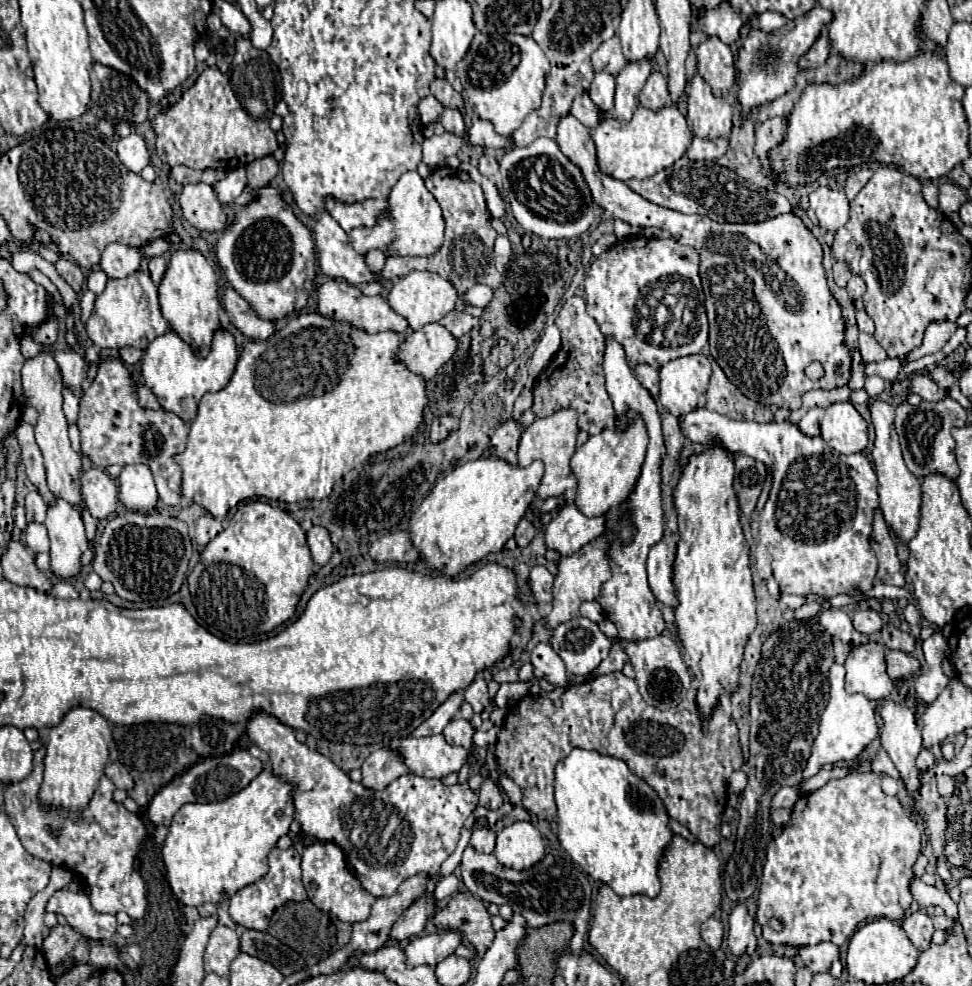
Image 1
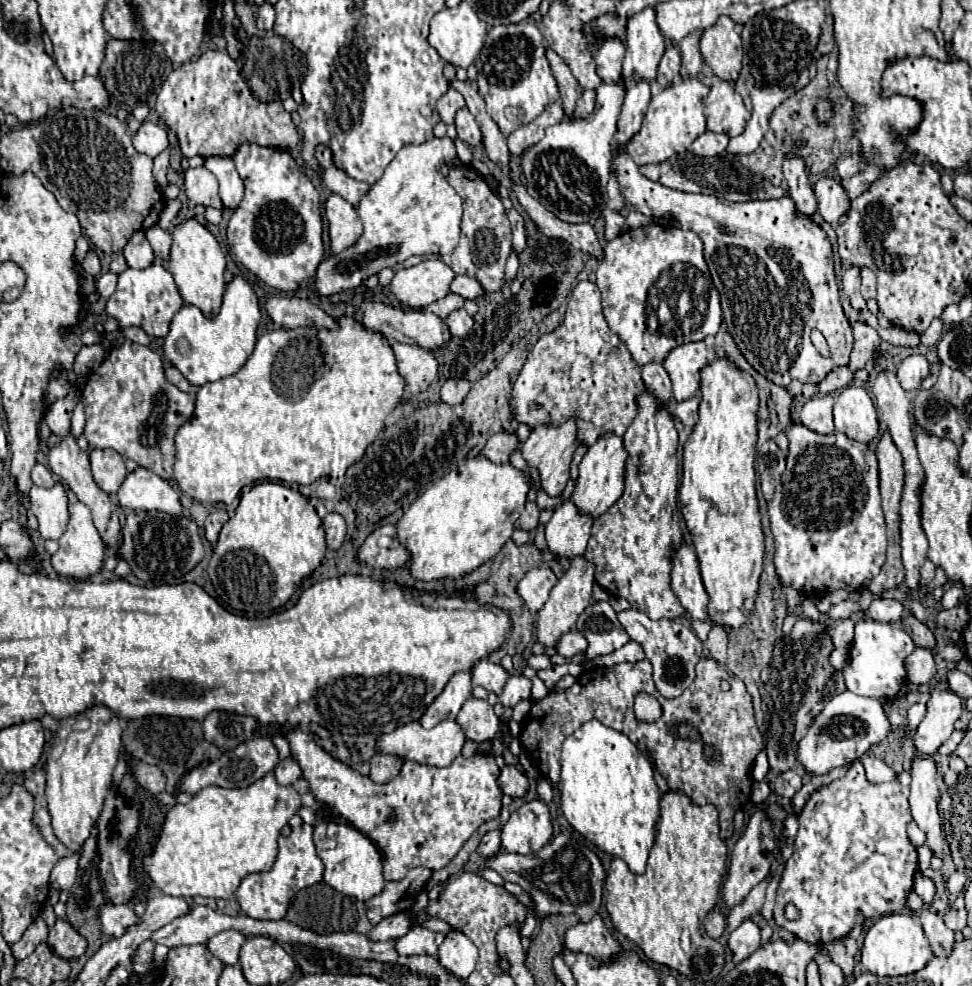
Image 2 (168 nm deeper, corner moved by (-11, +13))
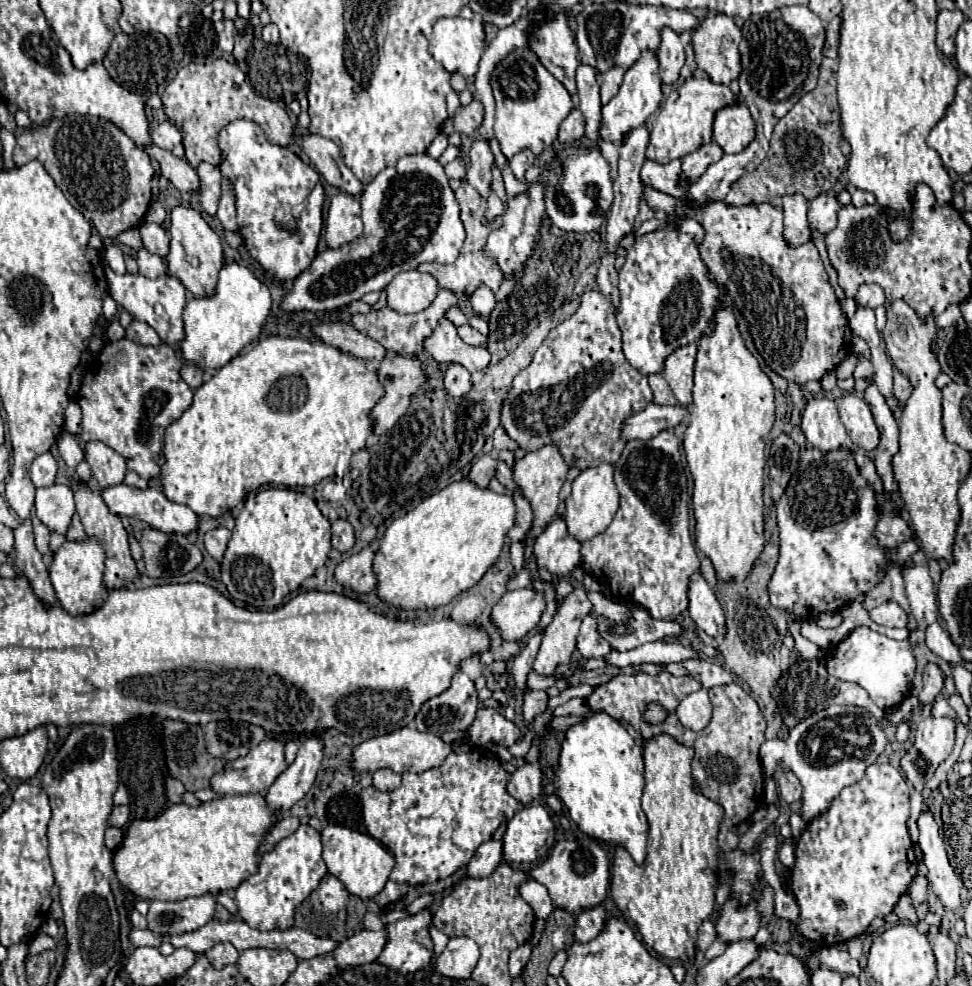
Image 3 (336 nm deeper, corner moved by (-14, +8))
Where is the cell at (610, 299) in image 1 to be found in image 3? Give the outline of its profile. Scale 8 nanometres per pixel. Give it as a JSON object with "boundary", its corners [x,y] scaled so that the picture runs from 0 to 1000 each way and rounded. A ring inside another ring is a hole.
{"boundary":[[[672,234],[653,242],[651,251],[645,253],[643,267],[637,273],[637,313],[635,330],[641,342],[641,358],[645,366],[662,380],[680,378],[682,368],[694,354],[719,348],[723,340],[734,338],[736,315],[742,311],[740,291],[731,285],[727,269],[721,265],[713,240],[701,234]]]}

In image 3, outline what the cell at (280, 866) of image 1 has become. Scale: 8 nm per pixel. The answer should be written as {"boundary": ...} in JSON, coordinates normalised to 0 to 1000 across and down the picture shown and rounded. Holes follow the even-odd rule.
{"boundary":[[[308,837],[308,841],[289,851],[279,863],[271,865],[266,875],[266,885],[254,889],[242,904],[242,916],[246,928],[256,940],[266,940],[266,944],[281,944],[291,940],[301,940],[303,920],[318,910],[336,887],[336,879],[330,869],[330,849],[318,837]]]}

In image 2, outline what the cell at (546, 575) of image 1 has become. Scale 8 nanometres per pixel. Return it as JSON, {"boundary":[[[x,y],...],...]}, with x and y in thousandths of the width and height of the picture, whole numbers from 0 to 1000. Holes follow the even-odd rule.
{"boundary":[[[547,576],[545,580],[541,580],[535,592],[531,592],[531,600],[539,609],[545,623],[551,625],[551,621],[562,613],[570,592],[572,592],[572,584],[566,576]]]}

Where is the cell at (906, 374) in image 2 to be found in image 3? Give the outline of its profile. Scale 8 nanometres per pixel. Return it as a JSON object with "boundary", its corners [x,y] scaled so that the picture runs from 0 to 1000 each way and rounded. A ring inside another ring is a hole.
{"boundary":[[[921,376],[921,390],[919,390],[919,397],[921,397],[921,403],[925,405],[925,407],[933,407],[935,405],[935,401],[939,399],[939,388],[929,380],[929,378],[925,378],[925,376]]]}

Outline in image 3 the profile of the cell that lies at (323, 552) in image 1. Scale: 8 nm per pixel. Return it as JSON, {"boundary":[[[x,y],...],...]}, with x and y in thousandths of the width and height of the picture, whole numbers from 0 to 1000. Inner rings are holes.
{"boundary":[[[347,526],[343,528],[343,547],[341,547],[341,553],[343,557],[355,561],[363,555],[365,551],[365,543],[363,543],[363,534],[359,528],[355,526]]]}

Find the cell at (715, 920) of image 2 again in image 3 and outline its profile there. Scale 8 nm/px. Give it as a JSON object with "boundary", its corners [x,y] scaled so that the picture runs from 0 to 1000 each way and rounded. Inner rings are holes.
{"boundary":[[[723,934],[721,940],[719,940],[719,950],[717,950],[717,960],[721,967],[727,965],[727,960],[736,954],[738,950],[738,944],[736,944],[736,936],[734,934]]]}

